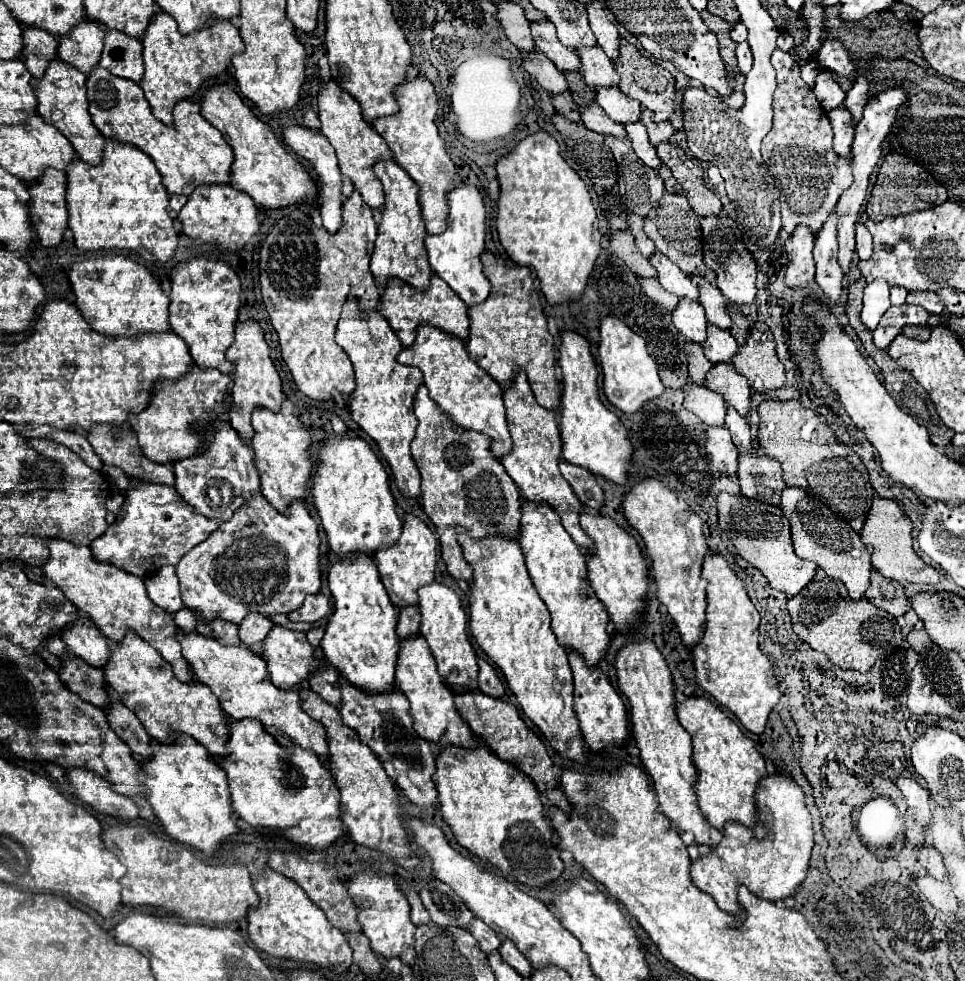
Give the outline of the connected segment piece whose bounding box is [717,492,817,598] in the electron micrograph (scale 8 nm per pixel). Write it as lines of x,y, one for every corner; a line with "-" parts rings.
723,492
717,496
717,510
719,510
719,526
727,532
737,554
751,566
755,566
763,576
767,576
771,588
781,590
787,594
787,598
791,598
797,596
813,580
817,564
795,556
791,544
791,526
779,506

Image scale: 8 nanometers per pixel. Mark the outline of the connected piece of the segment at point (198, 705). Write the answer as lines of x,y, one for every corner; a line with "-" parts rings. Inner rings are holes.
127,630
123,640
117,642
109,652
111,656
103,666
107,686
129,710
135,712
151,738
167,738
171,730
179,730
183,734
191,734
209,750
211,756
227,754
227,716
207,684
199,680
179,682
173,674
173,668
163,660
163,656
133,630

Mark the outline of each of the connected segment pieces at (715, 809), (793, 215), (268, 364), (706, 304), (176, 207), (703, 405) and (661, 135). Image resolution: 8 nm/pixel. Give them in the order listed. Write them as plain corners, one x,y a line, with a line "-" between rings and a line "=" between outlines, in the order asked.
689,696
675,704
675,712
679,722
693,738
693,764
697,770
695,778
695,794
703,816
721,830
725,822
735,820
743,826
755,828
757,836
763,838
765,830
755,820
755,800
753,792
757,782
767,774
765,760
757,752
751,738
747,738
741,728
723,712
719,710
709,698
705,696
=
783,50
773,52
771,64
777,72
777,90
773,94
775,116
773,116
773,128
763,138
763,148
761,148
763,160
767,164
769,174
775,180
775,186
781,192
781,198
779,198
781,218
787,234
793,234
799,224
805,224
807,228
811,228
813,234
817,234
823,228
827,216
833,212
839,196
845,192
845,188
851,186
851,164
833,152
833,130
829,124
827,112
819,106
811,88
801,80
799,64
791,58
789,52
783,52
=
245,320
245,322
239,322
235,326
235,342
227,350
227,360
235,366
235,374
233,374
235,386
231,390
233,404
229,408
229,422
245,442
251,442
251,438
253,438
251,410
255,406
265,406
265,408
271,408
271,410
279,410
279,406
283,402
281,378
275,370
275,364
273,364
271,356
269,356
269,346
265,342
263,328
255,320
=
701,282
699,284
699,304
705,308
707,320
723,330
727,330
731,326
731,318
727,314
727,300
723,298
721,290
715,284
709,282
=
171,194
169,196
169,216
171,218
177,218
177,214
179,214
179,210
181,210
181,206
185,206
185,202
187,202
187,196
179,196
179,194
=
687,384
683,388
683,394
685,394
683,406
687,410
691,410
695,416
699,416
703,424
707,424
707,426
725,424
727,406
725,406
723,398
719,398
719,394
711,392
705,386
695,386
695,384
=
643,110
641,114
641,122
647,126
647,132
649,132
649,140
653,146
659,146
661,142
669,142
671,136
675,134
673,126
669,122
661,122
661,124
655,124
653,118
651,118
651,112
649,110

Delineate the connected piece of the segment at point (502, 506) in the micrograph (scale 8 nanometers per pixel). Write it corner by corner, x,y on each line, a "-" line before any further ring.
425,384
419,386
413,402
413,412
419,420
417,434
411,442
411,454
421,474
421,506
431,518
441,545
441,556
449,574
455,580
471,580
471,566
463,558
457,534
471,528
473,538
487,534
503,534
517,538
519,534
519,508
521,494
511,482
503,464
491,452
491,438
475,432
461,430
449,414
445,414
429,396

